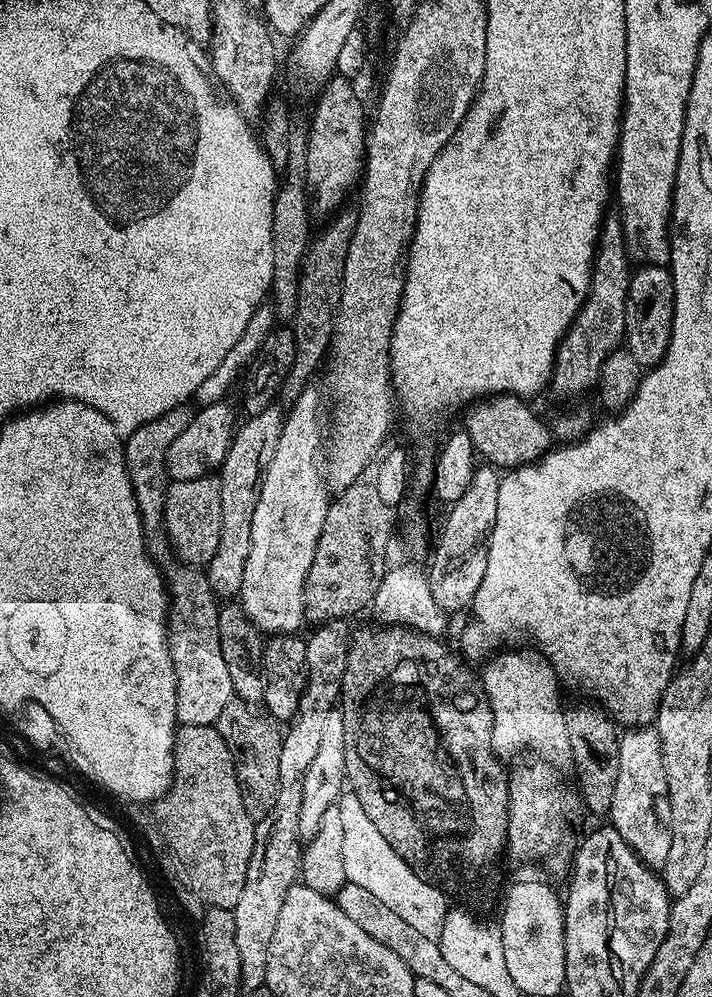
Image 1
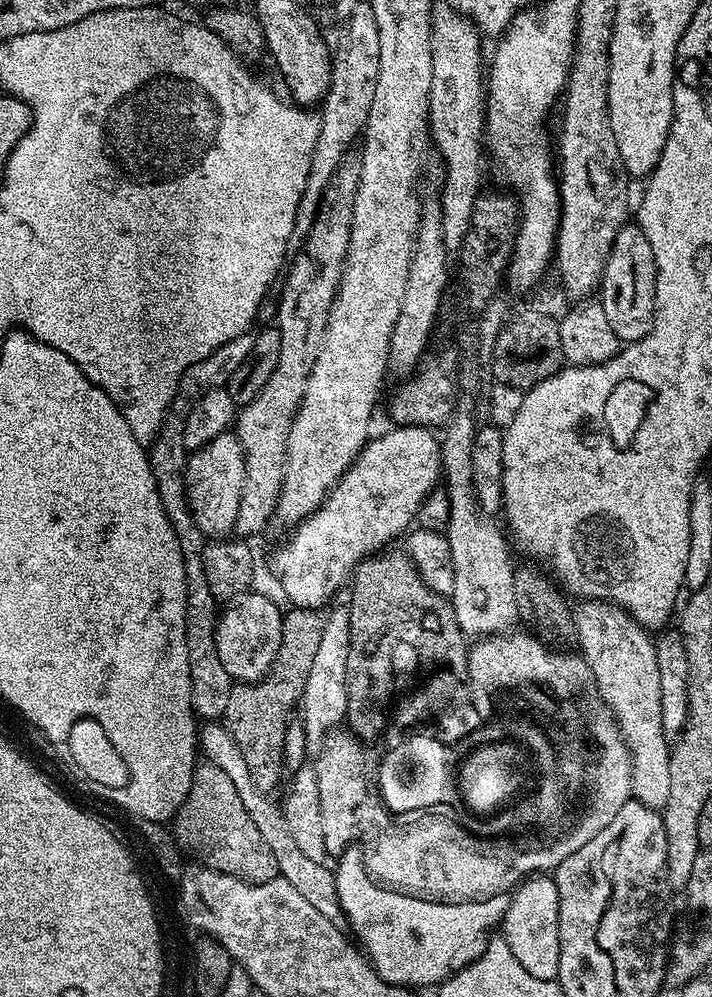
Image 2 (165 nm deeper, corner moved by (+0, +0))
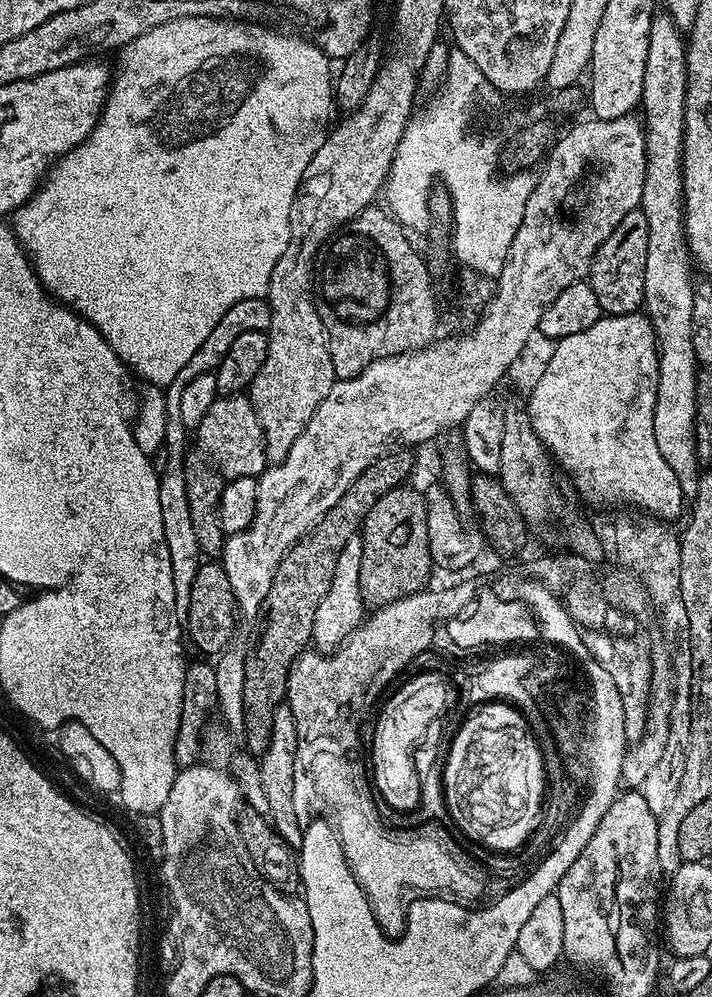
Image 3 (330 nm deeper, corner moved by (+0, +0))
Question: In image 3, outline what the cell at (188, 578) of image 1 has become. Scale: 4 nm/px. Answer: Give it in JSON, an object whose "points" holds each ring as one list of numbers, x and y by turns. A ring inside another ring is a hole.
{"points":[[265,297,242,298,242,302,234,302,226,314,222,314,222,322,210,330,210,338,194,350,194,358,178,370,178,378,167,385,165,404,168,407,168,421,166,422,166,432,164,443,166,451,168,450,168,461,159,473,160,485,158,486,158,503,162,506,162,534,166,534,166,550,170,550,170,571,174,573,174,590,176,591,176,608,180,613,186,614,190,610,190,590,194,586,194,578,198,574,202,563,202,553,198,546,198,538,194,535,194,521,190,518,190,498,186,494,186,478,184,477,184,461,186,451,184,452,184,435,186,429,182,422,182,414,178,414,178,405,182,402,182,390,198,374,215,372,217,366,226,358,226,350,234,341,246,334,250,330,265,331,272,321,272,311]]}

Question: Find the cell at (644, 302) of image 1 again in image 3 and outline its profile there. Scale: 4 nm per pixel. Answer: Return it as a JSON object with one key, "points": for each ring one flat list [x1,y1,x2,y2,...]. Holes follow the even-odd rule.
{"points":[[640,208,630,210,618,226,614,226,614,234,602,242,592,260,592,268,586,277,592,285,594,298,598,298,601,313,613,316,631,316,641,311,644,302,644,283,646,282,646,214]]}

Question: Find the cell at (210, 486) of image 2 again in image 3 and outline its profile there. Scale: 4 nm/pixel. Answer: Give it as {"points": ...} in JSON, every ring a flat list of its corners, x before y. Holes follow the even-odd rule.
{"points":[[217,395,210,410,206,410,206,418,202,418,202,422,194,429,194,436,200,443,199,451,206,454,207,459,215,464,221,475,228,480,247,476,258,478,264,469,269,467,264,431,247,395]]}

